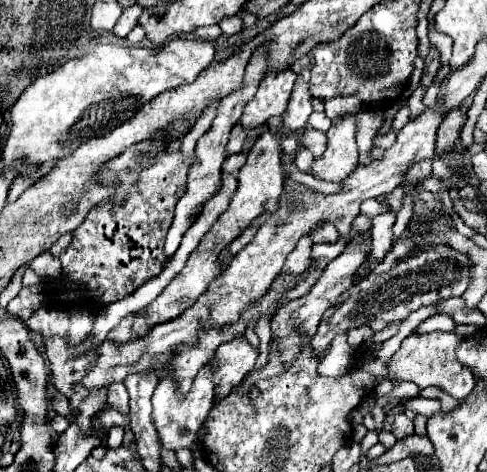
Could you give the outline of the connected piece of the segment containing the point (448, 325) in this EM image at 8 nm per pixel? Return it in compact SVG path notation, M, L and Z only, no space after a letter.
M439 313L439 315L435 315L435 317L425 319L425 321L417 327L417 331L423 331L423 333L429 333L429 331L453 331L455 327L457 327L457 325L455 325L455 321L453 321L449 315Z

